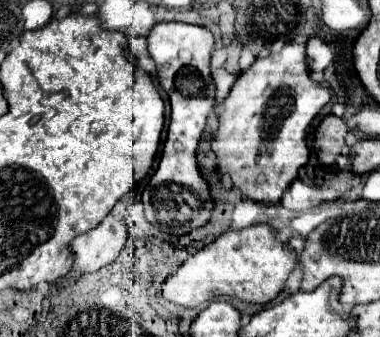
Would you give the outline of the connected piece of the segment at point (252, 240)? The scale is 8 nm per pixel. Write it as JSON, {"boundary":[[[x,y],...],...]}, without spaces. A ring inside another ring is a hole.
{"boundary":[[[254,225],[240,231],[226,231],[196,255],[188,257],[180,269],[162,283],[164,299],[180,307],[198,307],[218,297],[236,297],[244,303],[264,305],[284,287],[288,275],[298,265],[298,255],[288,253],[286,245],[276,239],[270,225]]]}

